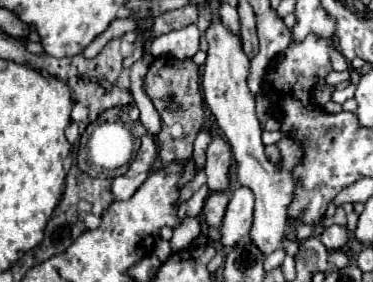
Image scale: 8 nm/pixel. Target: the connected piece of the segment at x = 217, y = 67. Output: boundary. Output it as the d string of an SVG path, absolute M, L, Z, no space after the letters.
M213 16L211 26L205 30L205 38L209 42L209 48L207 60L203 64L203 98L211 114L215 116L223 136L231 144L239 184L251 188L255 194L255 220L251 226L251 242L261 250L263 256L269 256L281 246L285 238L287 206L291 204L291 194L295 194L295 180L291 178L291 170L301 162L303 150L297 142L293 142L293 148L289 150L289 170L279 170L265 158L261 124L255 114L255 96L247 88L249 58L241 48L241 40L239 36L233 36L217 16Z

